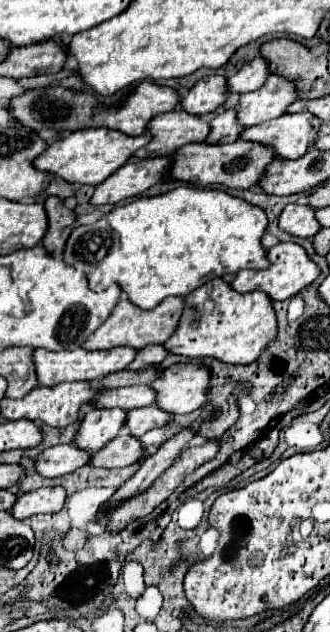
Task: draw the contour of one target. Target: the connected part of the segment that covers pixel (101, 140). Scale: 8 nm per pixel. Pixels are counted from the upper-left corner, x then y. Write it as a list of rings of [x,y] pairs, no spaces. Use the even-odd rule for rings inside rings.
[[[92,127],[92,129],[80,129],[70,133],[64,139],[58,139],[52,143],[40,157],[34,159],[36,169],[50,171],[70,183],[82,183],[82,185],[98,185],[104,179],[108,179],[112,173],[118,171],[140,147],[148,145],[152,139],[150,133],[140,137],[130,137],[120,131],[108,129],[108,127]]]

